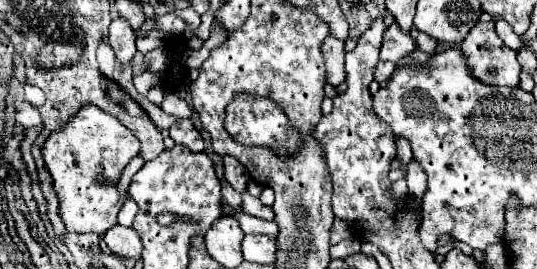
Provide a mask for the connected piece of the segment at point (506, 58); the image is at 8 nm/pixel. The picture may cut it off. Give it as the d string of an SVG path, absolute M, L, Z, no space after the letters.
M492 20L478 22L466 36L466 42L460 44L460 48L468 58L472 74L480 82L496 86L518 86L518 52L508 48L498 38Z

